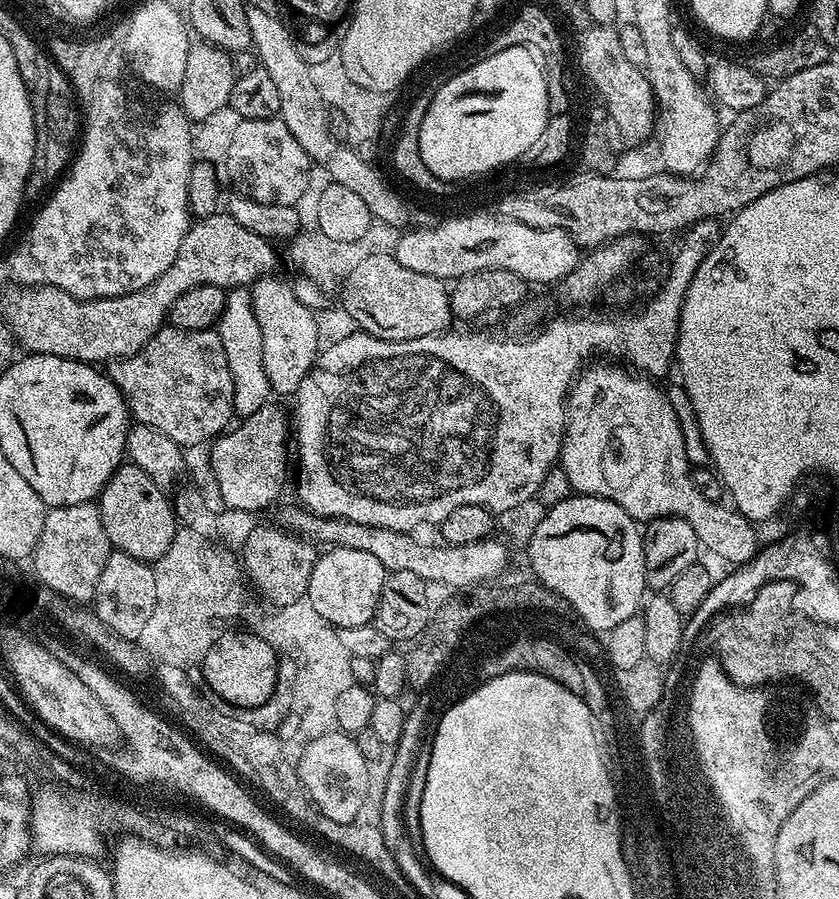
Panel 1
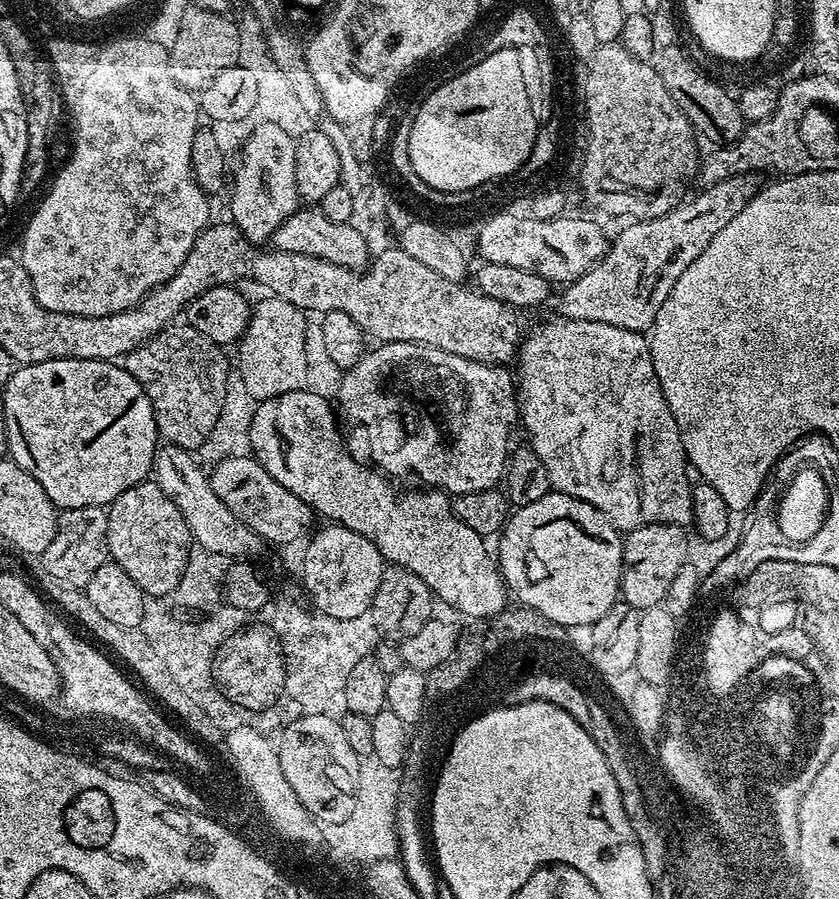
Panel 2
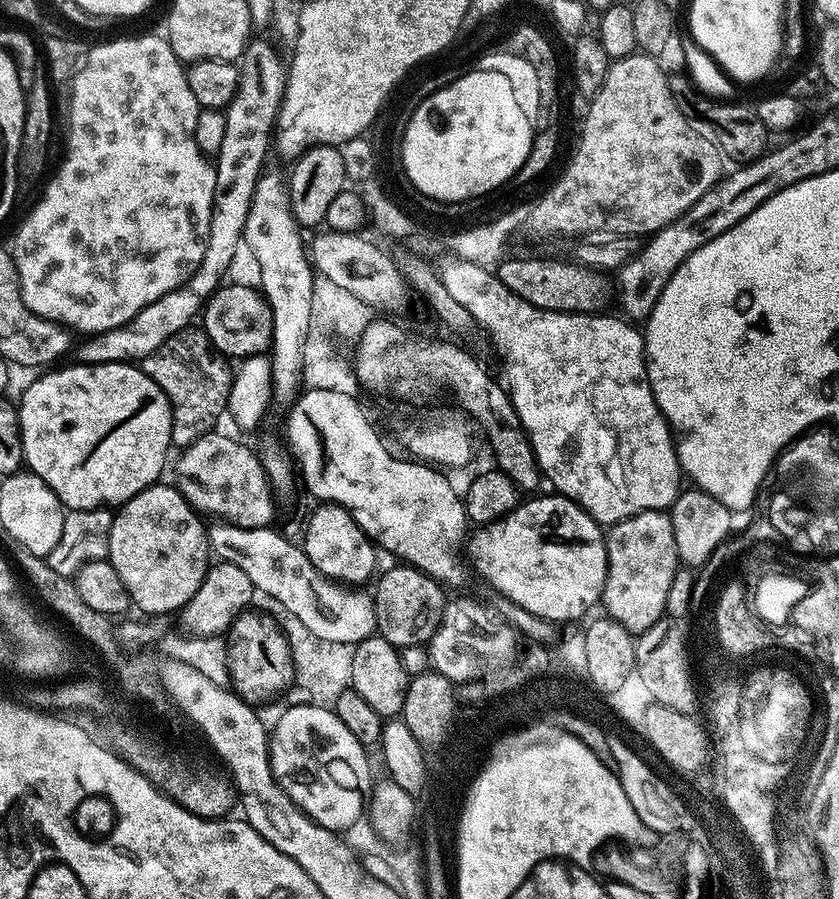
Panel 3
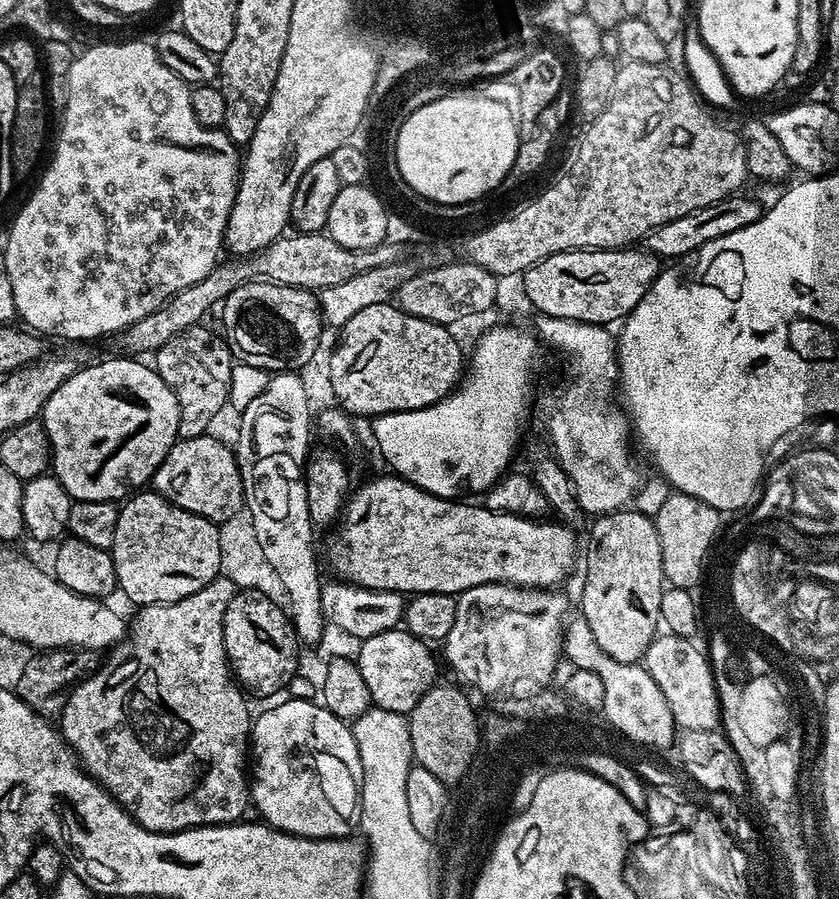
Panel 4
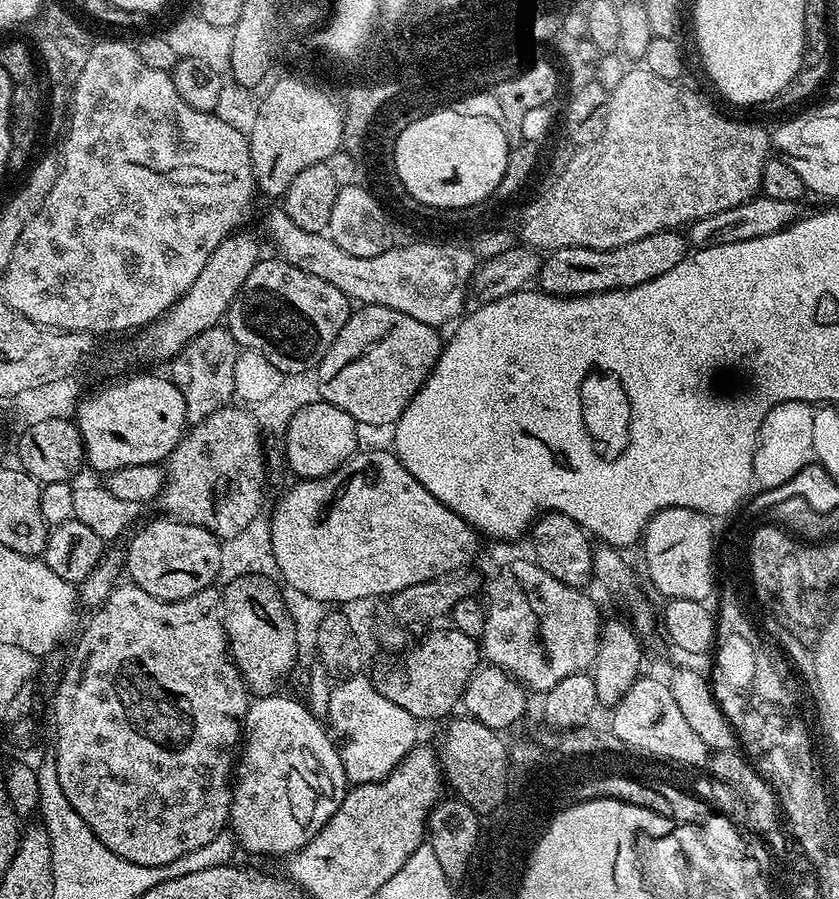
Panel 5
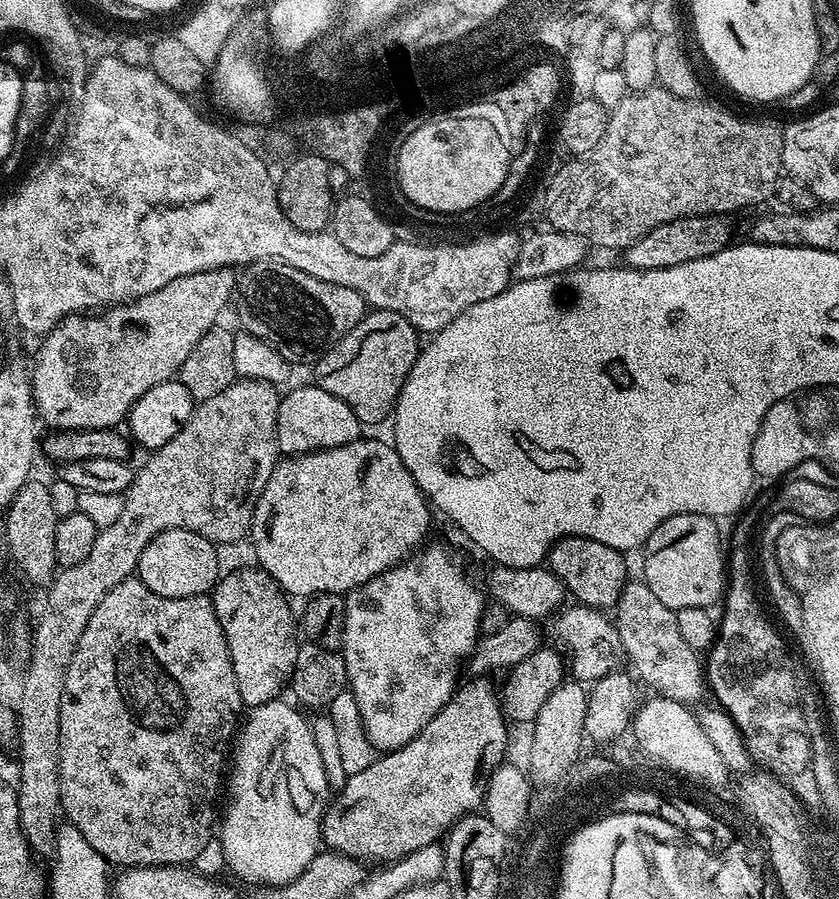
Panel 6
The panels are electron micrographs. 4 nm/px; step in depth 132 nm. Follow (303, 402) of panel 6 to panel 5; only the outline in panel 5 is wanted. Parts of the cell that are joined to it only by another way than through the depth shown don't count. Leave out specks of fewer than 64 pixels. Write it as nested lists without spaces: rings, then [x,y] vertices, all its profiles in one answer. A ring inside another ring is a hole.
[[[319,398],[313,404],[304,404],[288,420],[288,429],[284,432],[284,456],[292,467],[293,477],[301,480],[322,478],[338,466],[347,462],[356,451],[356,431],[358,425],[346,410],[338,410],[338,406],[327,404]]]

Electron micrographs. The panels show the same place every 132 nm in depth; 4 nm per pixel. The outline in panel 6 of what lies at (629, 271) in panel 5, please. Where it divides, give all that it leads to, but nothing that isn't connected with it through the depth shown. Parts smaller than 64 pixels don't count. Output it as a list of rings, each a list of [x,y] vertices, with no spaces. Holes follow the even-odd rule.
[[[687,216],[662,226],[654,226],[650,234],[638,238],[629,248],[623,249],[623,263],[630,268],[658,270],[666,266],[682,266],[682,262],[694,262],[710,254],[718,254],[733,243],[731,219],[719,216]]]

